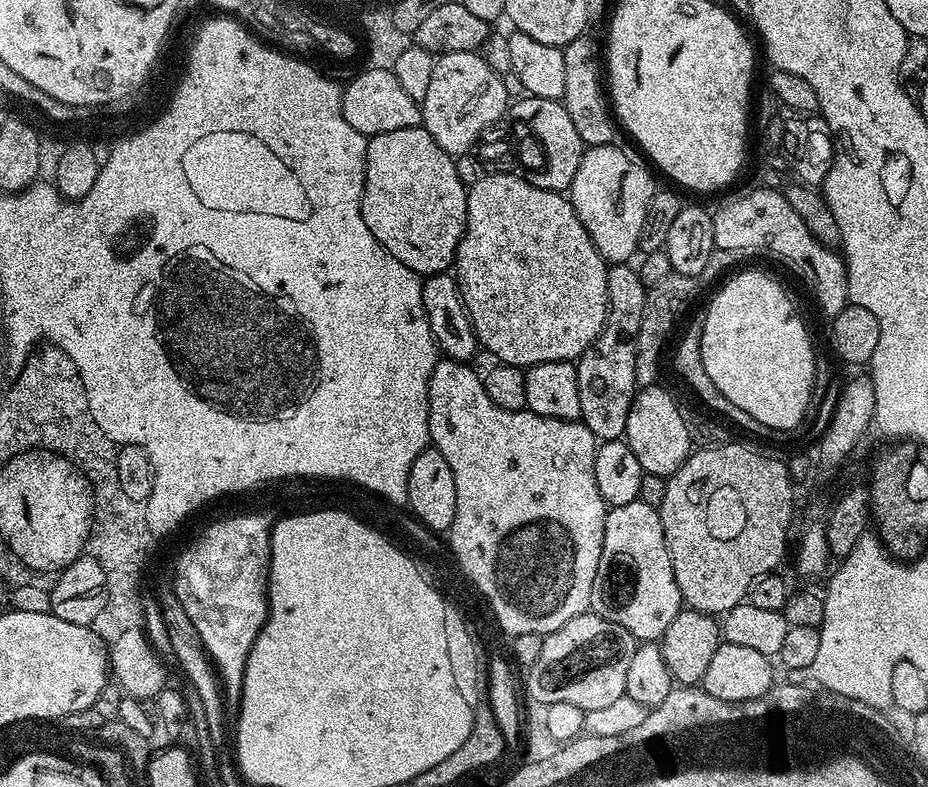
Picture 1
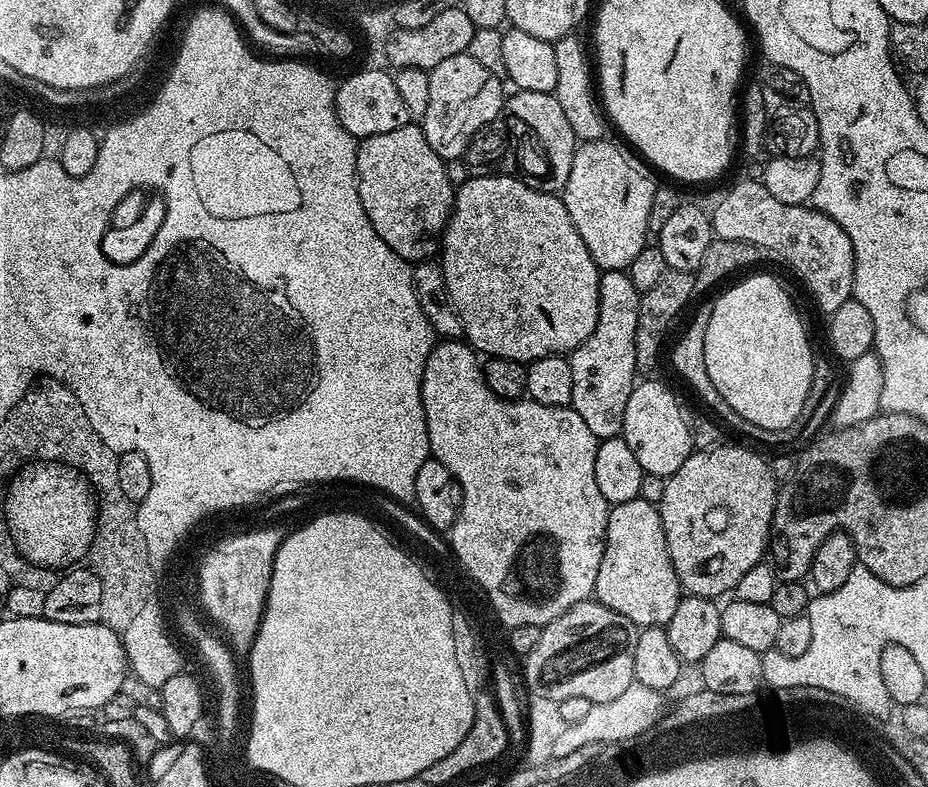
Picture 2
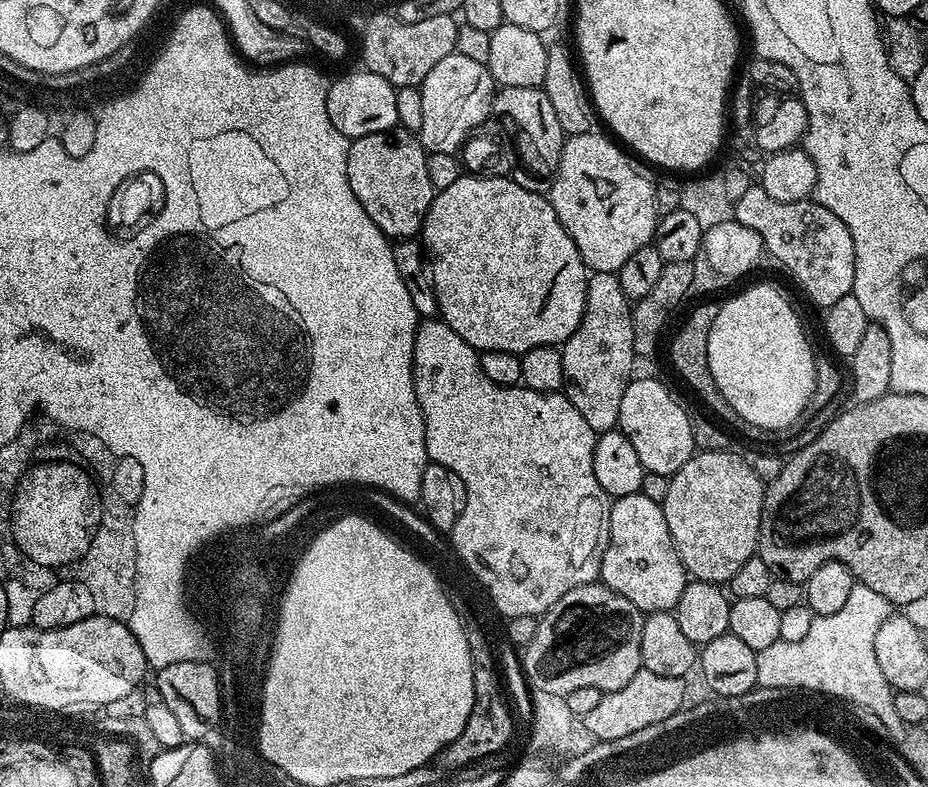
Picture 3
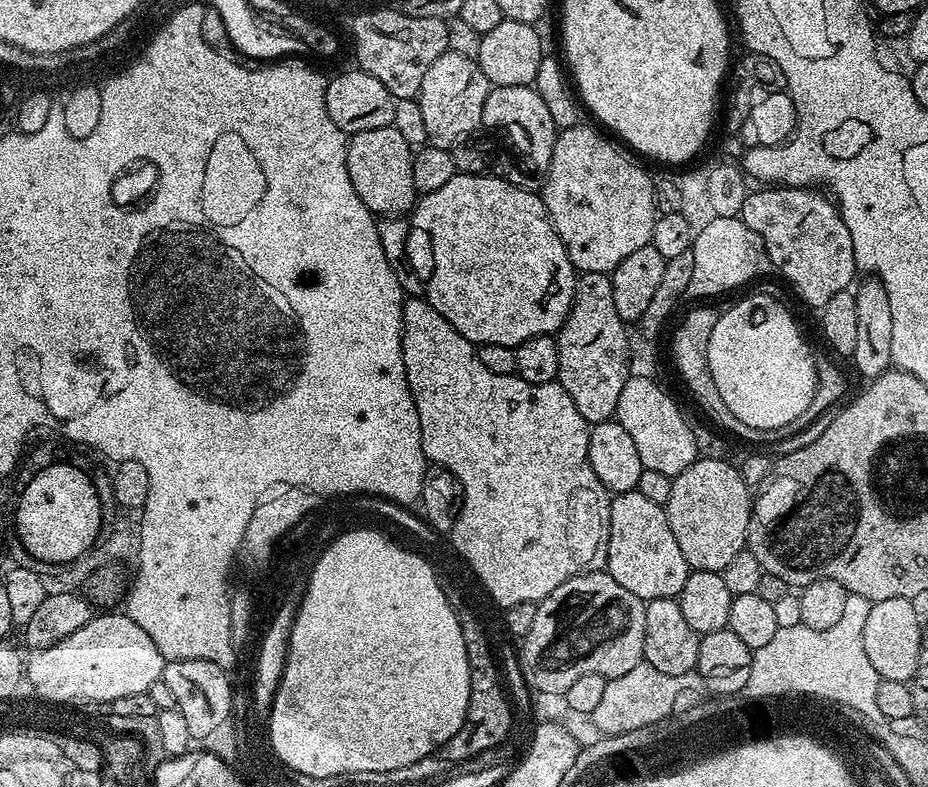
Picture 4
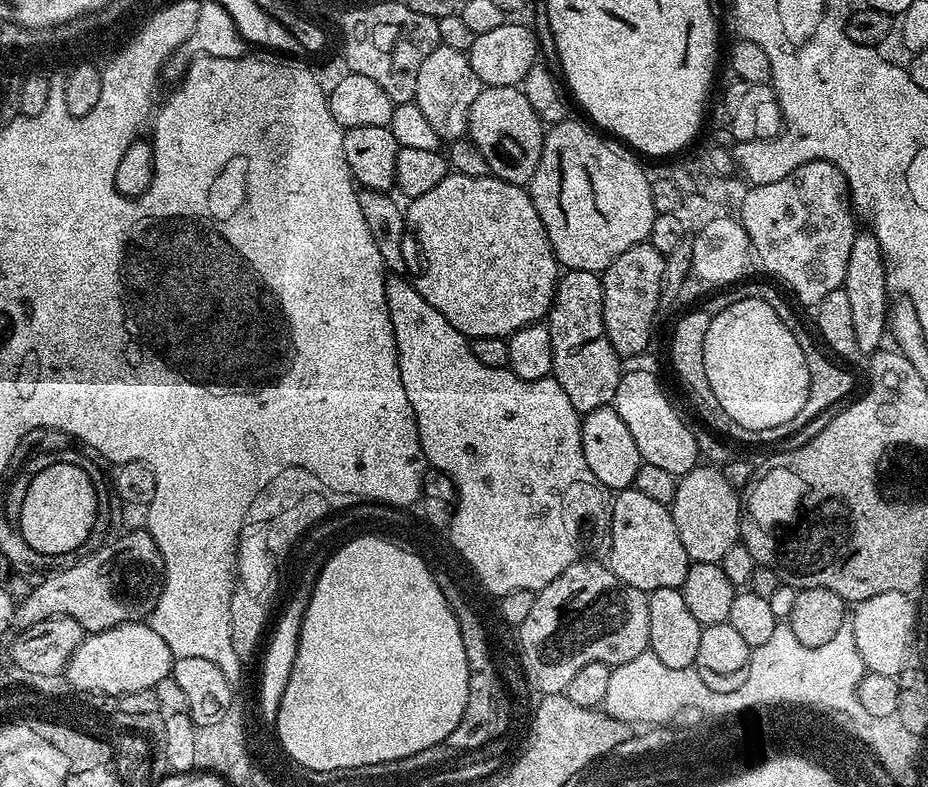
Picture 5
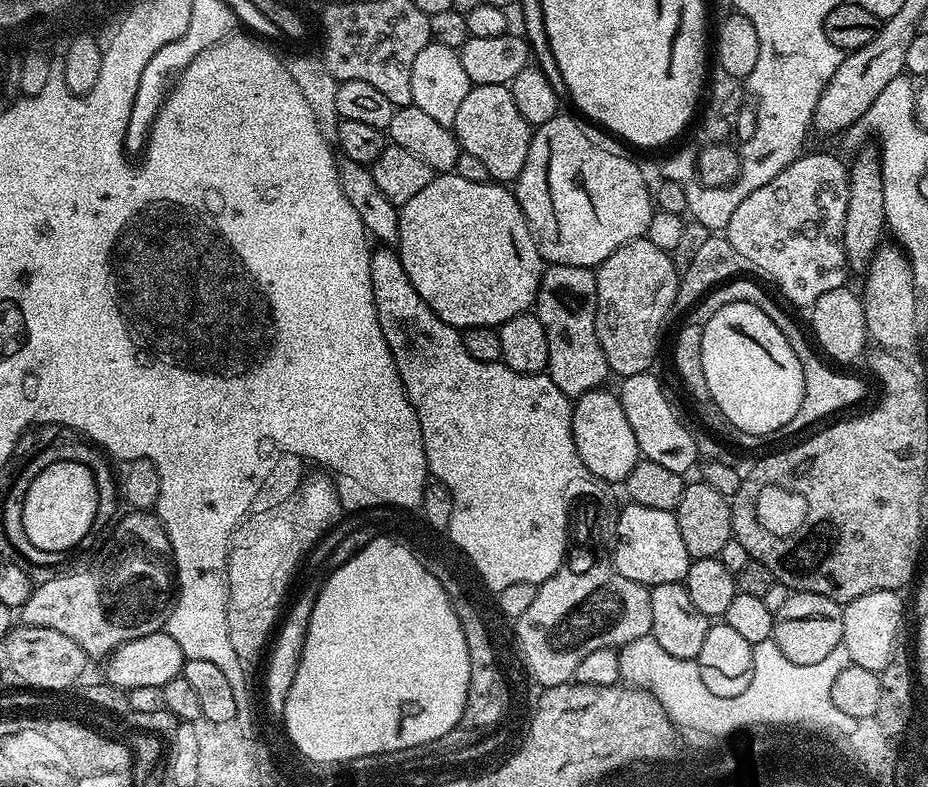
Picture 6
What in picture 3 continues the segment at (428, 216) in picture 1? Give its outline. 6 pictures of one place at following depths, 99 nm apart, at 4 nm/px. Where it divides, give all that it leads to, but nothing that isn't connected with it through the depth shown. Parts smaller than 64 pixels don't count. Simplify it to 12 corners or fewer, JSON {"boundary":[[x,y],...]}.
{"boundary":[[419,135],[355,137],[346,178],[393,241],[421,235],[438,191]]}

